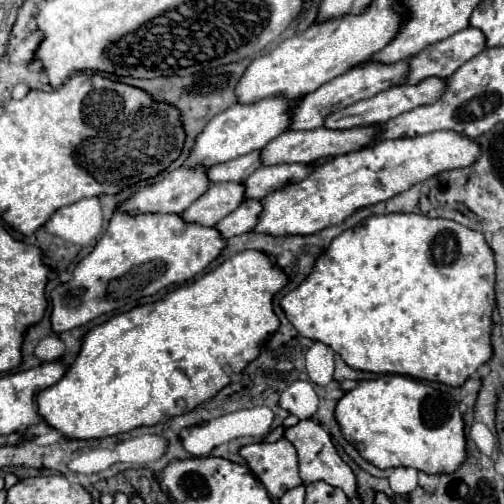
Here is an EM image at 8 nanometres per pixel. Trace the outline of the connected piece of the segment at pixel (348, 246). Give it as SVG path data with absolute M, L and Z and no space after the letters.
M390 213L390 215L370 217L366 219L366 223L360 223L354 229L346 229L342 235L338 235L324 251L324 255L316 261L316 267L308 275L308 279L298 289L286 293L280 305L300 335L332 347L352 369L370 371L370 373L410 375L420 381L438 381L450 387L460 387L464 385L466 379L470 379L478 371L480 365L484 365L492 357L490 335L492 335L492 311L496 307L494 283L496 283L494 251L490 249L490 245L486 243L480 231L472 231L450 219L430 219L414 213Z

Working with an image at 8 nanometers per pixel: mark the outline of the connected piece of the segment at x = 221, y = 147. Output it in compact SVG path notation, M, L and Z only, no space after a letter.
M260 99L260 103L252 103L252 107L244 107L242 103L232 105L224 113L216 115L204 127L204 131L196 137L194 149L184 165L212 167L216 163L224 163L224 161L236 159L240 155L260 151L272 139L276 139L278 135L288 131L288 107L292 107L292 103L288 103L288 99Z

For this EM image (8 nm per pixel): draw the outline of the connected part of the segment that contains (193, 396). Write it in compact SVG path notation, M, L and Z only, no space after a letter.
M242 251L242 253L236 253L234 257L226 259L216 269L200 275L194 283L182 285L182 287L170 291L164 299L158 299L157 301L152 301L152 303L144 303L144 305L138 305L138 307L134 307L134 309L130 309L126 313L114 315L112 319L108 319L106 323L90 329L84 335L82 351L76 357L76 361L68 367L66 375L56 385L52 385L52 387L48 387L48 389L38 393L38 413L44 417L44 421L48 425L52 425L56 431L64 433L70 439L102 439L102 437L110 437L110 435L132 431L132 429L142 427L142 425L156 425L164 415L176 417L176 415L182 415L182 413L190 413L192 409L196 409L200 403L212 399L218 391L222 391L230 383L228 367L234 373L240 373L240 371L244 371L244 367L248 363L252 363L260 355L262 345L274 335L276 327L280 327L280 321L278 321L278 317L276 317L274 309L272 309L272 299L274 299L276 293L280 293L286 287L288 281L290 281L288 275L272 259L268 259L268 255L264 255L264 251Z

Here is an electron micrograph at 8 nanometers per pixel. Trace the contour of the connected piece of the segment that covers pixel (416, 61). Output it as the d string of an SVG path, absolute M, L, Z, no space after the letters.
M476 27L462 29L452 37L428 45L418 55L410 57L410 75L406 77L406 83L414 85L430 75L448 77L484 49L482 31L476 31Z

